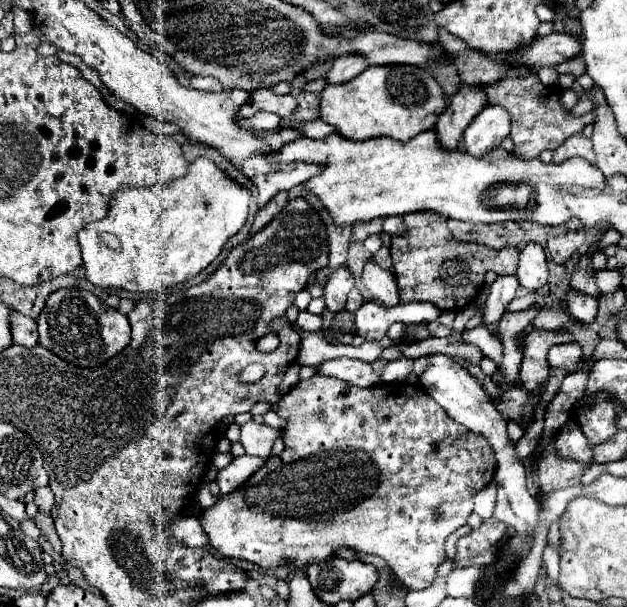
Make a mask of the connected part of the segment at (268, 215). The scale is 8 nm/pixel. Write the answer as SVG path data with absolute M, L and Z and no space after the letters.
M284 191L284 193L278 193L264 209L260 209L258 213L256 213L256 219L254 219L254 225L252 225L252 229L250 229L250 235L254 235L254 233L258 233L260 229L264 229L282 209L284 209L284 205L288 203L288 193Z

